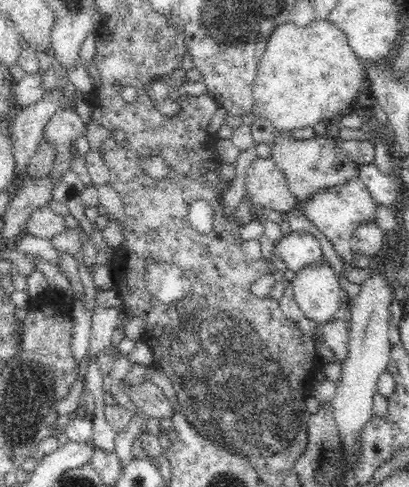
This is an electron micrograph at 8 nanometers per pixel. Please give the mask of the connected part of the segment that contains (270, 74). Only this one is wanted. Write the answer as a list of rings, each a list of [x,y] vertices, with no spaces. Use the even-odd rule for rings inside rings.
[[[317,19],[306,26],[297,27],[294,23],[273,27],[271,39],[267,43],[267,51],[259,62],[256,80],[253,87],[255,112],[264,116],[272,127],[279,131],[293,131],[305,127],[313,128],[319,122],[329,123],[352,110],[359,87],[365,80],[362,60],[348,44],[347,35],[333,23]]]

